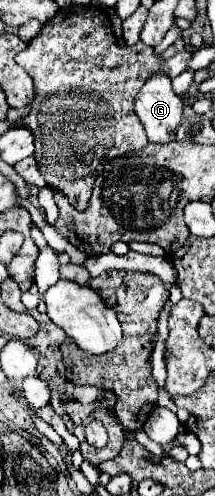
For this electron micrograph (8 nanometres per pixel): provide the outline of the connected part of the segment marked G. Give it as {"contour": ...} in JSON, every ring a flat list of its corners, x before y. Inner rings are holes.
{"contour":[[154,74,136,94,134,112,144,124,148,142,168,144,174,130,182,122,184,102,172,90,172,80,166,74]]}

